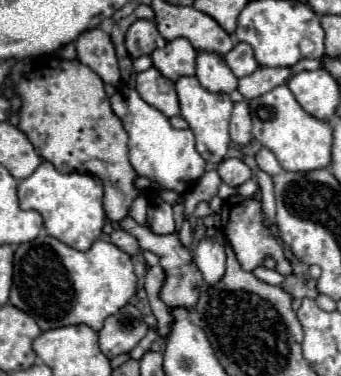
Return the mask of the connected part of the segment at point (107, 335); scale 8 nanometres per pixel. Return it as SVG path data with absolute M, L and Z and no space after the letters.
M127 304L105 320L99 332L99 348L107 358L127 354L139 344L147 330L143 314L133 304Z

